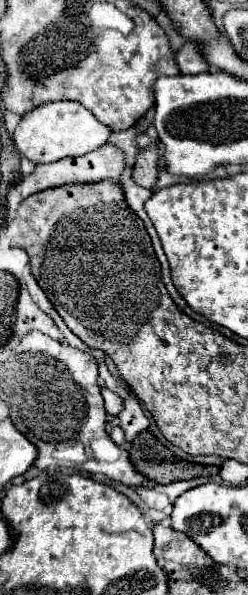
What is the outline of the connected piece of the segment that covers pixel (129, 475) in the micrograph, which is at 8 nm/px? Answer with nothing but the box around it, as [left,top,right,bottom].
[88,447,148,487]

